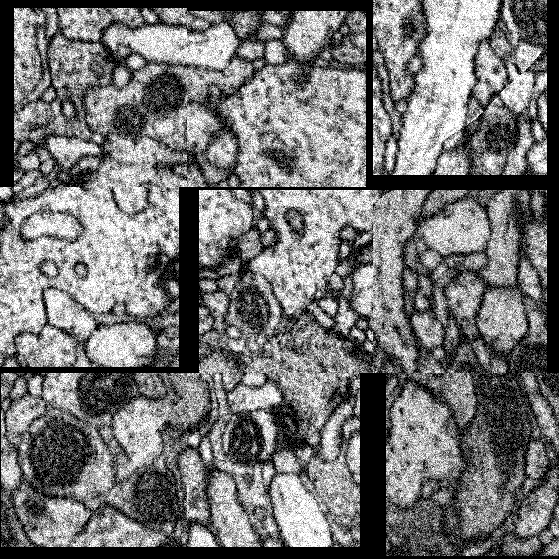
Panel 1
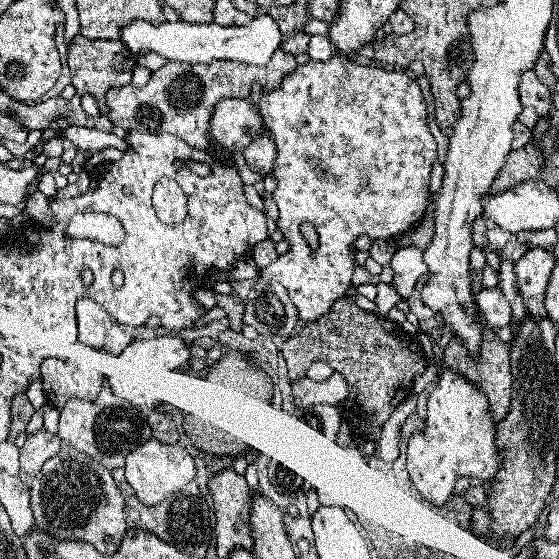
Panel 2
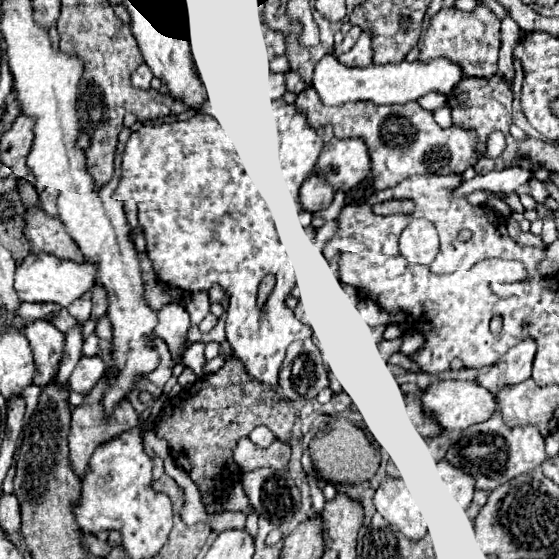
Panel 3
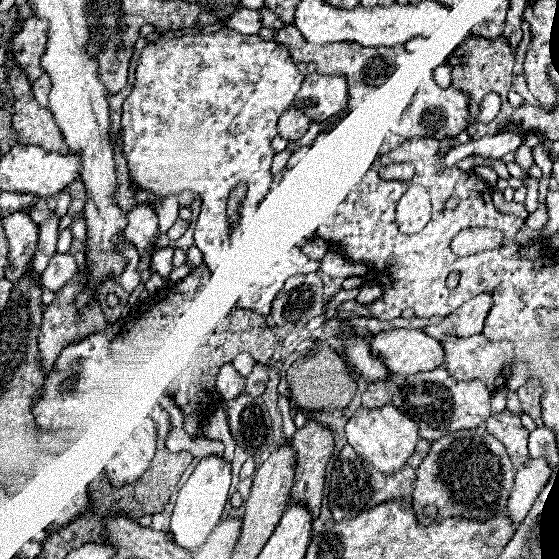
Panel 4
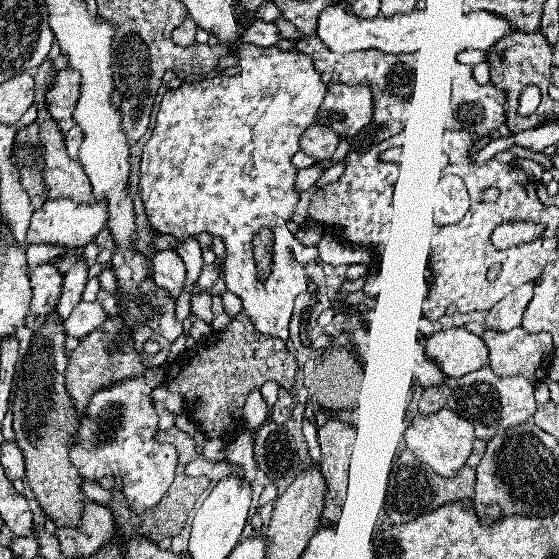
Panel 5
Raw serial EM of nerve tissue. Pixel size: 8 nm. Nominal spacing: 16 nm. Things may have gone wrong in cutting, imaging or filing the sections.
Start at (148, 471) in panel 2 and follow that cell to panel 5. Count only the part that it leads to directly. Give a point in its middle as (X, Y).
(444, 440)

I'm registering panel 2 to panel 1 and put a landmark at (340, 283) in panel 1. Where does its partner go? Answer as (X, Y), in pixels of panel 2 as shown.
(379, 269)

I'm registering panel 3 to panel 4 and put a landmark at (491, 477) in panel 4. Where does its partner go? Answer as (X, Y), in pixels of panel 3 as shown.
(550, 519)

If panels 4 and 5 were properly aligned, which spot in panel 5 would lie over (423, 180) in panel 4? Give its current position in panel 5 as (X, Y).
(458, 170)

